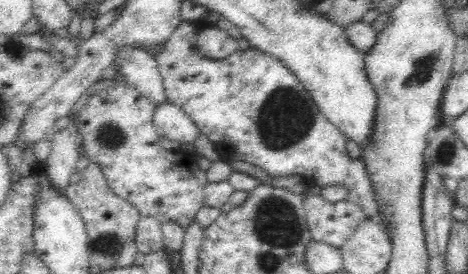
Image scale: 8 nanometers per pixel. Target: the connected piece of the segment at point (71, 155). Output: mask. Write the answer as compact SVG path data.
M70 121L66 129L54 131L50 141L50 153L44 164L45 175L55 189L65 193L69 178L77 171L76 165L80 158L77 148L81 140L77 137L77 125Z

